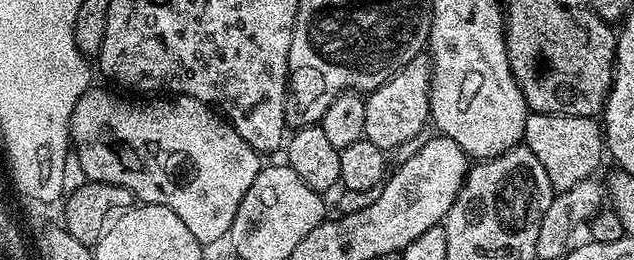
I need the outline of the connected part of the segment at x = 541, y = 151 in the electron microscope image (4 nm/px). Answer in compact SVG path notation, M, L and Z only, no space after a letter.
M530 112L526 119L524 144L544 166L552 190L557 193L568 191L573 185L590 178L603 154L602 128L590 116Z

